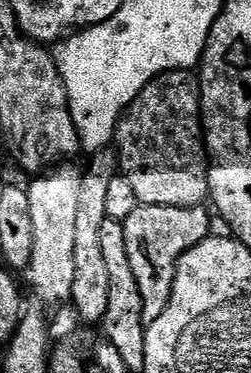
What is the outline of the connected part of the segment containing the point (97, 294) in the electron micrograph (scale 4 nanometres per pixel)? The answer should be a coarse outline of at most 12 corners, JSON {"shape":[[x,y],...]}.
{"shape":[[111,147],[83,169],[70,304],[99,325],[110,298],[102,222],[118,180]]}

